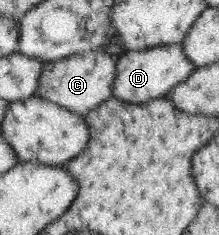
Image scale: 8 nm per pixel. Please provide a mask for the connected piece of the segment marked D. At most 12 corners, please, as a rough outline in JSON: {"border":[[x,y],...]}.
{"border":[[183,43],[117,57],[112,96],[162,98],[196,65]]}

